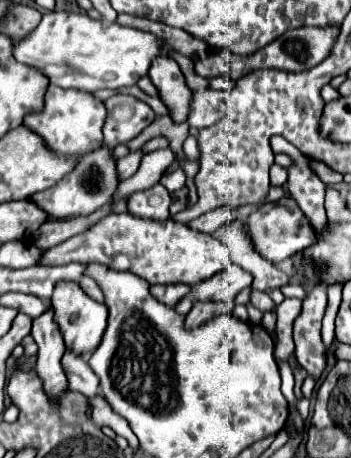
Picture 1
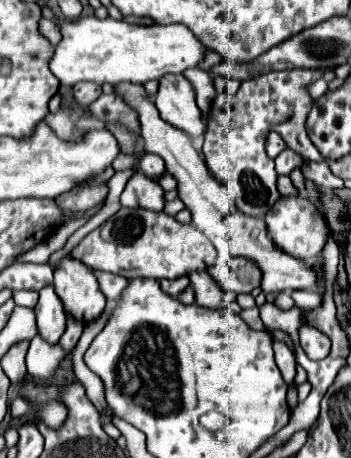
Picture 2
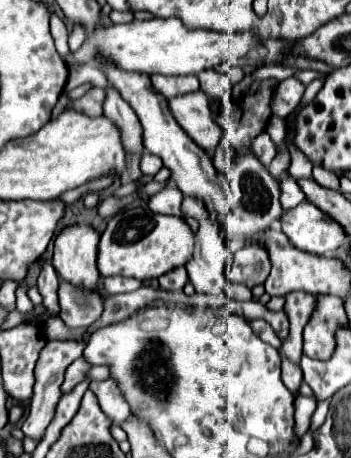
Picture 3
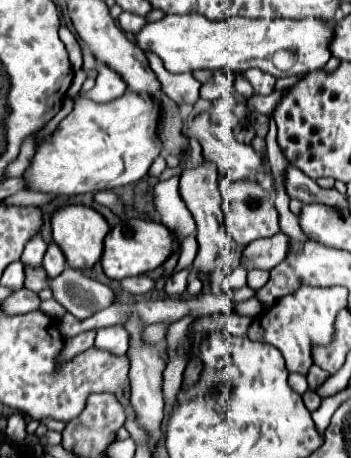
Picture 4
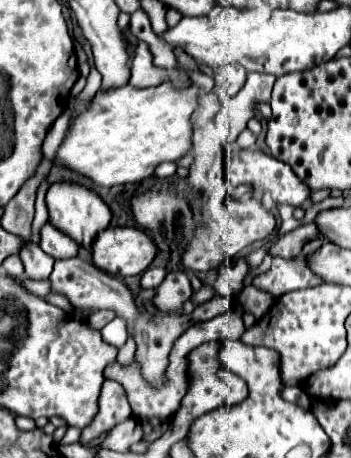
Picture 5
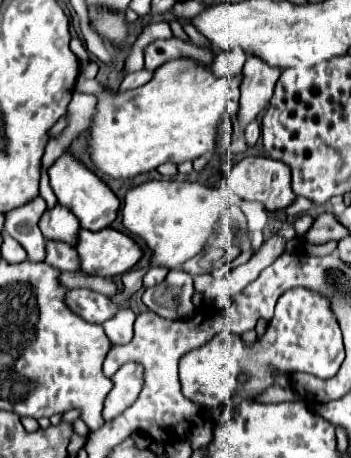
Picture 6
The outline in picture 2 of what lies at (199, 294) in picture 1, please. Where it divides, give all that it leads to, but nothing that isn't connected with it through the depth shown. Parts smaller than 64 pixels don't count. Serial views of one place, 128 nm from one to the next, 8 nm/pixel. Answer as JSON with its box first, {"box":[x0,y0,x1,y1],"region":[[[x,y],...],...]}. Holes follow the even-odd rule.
{"box":[210,258,262,294],"region":[[[230,258],[228,262],[210,268],[210,274],[224,292],[234,294],[252,292],[252,288],[258,288],[262,280],[260,268],[246,258]]]}

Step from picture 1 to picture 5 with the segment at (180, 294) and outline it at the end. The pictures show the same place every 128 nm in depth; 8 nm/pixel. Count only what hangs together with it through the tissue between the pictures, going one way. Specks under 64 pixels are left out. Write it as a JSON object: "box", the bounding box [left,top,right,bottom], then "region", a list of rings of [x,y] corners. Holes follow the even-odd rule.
{"box":[154,272,192,314],"region":[[[170,272],[166,274],[164,282],[156,288],[154,304],[158,310],[168,314],[180,314],[182,304],[192,296],[190,280],[186,272]]]}

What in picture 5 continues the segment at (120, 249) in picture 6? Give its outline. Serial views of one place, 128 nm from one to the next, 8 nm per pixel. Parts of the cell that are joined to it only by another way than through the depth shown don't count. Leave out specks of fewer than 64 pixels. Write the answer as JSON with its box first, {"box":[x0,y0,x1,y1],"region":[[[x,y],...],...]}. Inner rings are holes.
{"box":[92,228,156,278],"region":[[[106,228],[92,244],[92,262],[116,278],[142,274],[156,258],[154,240],[140,228]]]}

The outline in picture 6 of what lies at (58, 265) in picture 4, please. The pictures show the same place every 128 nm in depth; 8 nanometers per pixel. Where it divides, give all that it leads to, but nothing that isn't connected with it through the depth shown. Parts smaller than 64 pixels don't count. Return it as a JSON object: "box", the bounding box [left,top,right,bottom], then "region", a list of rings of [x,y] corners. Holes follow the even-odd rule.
{"box":[40,206,80,248],"region":[[[54,206],[52,210],[44,212],[40,220],[40,230],[46,240],[66,242],[72,248],[76,248],[80,226],[78,226],[76,216],[72,216],[72,212],[64,210],[62,206]]]}

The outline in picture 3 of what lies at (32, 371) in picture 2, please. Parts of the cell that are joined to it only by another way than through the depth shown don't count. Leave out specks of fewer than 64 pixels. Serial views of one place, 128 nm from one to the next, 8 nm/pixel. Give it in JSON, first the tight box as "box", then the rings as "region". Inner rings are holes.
{"box":[20,340,84,440],"region":[[[48,340],[44,350],[40,350],[40,360],[36,362],[36,384],[34,384],[34,396],[30,402],[30,414],[24,420],[24,424],[20,426],[20,430],[24,432],[24,436],[32,438],[32,440],[42,440],[46,426],[50,424],[52,416],[54,416],[54,408],[62,396],[60,386],[64,382],[64,370],[68,368],[68,364],[72,364],[76,358],[82,356],[84,344],[80,340]]]}

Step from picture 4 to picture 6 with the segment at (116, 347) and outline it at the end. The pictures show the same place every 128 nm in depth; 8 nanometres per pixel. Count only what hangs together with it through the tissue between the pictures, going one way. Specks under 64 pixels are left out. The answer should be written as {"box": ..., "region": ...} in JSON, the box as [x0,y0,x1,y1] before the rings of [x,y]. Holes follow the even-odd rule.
{"box":[102,308,136,344],"region":[[[126,308],[126,310],[120,310],[116,316],[112,316],[110,320],[106,320],[102,326],[112,344],[128,344],[132,340],[134,320],[136,320],[136,314],[130,308]]]}

